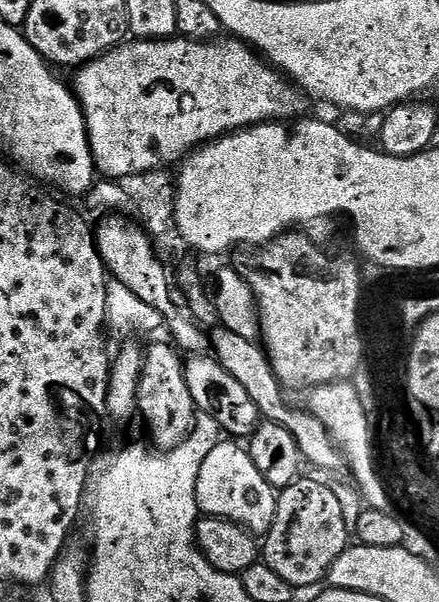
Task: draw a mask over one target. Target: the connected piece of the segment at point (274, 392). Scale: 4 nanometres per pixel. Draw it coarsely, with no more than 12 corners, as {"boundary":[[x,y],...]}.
{"boundary":[[224,328],[211,350],[319,470],[343,470],[331,433],[310,409],[290,406],[267,351]]}

